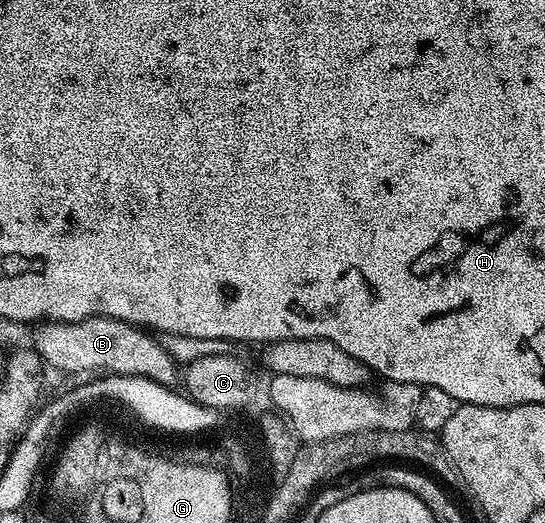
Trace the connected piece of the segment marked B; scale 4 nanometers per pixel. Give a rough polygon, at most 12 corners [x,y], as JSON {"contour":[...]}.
{"contour":[[46,321],[30,341],[64,373],[175,386],[178,366],[141,326]]}

